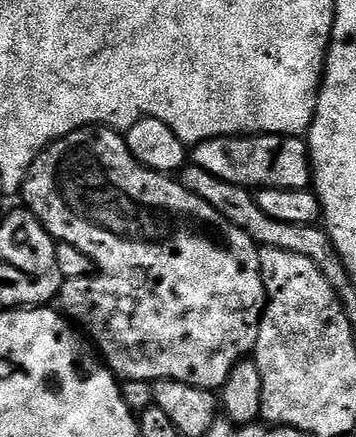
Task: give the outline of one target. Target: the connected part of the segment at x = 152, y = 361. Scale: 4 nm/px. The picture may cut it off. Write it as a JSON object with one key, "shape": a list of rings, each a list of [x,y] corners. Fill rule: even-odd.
{"shape":[[[92,127],[78,129],[69,135],[57,138],[49,148],[41,151],[41,155],[37,155],[37,159],[23,184],[22,197],[22,204],[42,222],[47,233],[56,242],[63,241],[69,243],[70,246],[77,247],[79,251],[84,251],[97,270],[89,278],[64,280],[59,291],[59,304],[62,305],[60,306],[62,312],[88,338],[91,336],[95,340],[96,346],[94,345],[94,348],[97,350],[98,356],[102,358],[116,378],[123,381],[141,379],[152,383],[176,381],[198,389],[219,391],[229,379],[229,373],[233,371],[233,367],[237,367],[237,363],[248,355],[254,354],[255,344],[259,338],[259,324],[263,318],[263,309],[267,306],[267,292],[263,286],[261,263],[259,262],[260,246],[256,245],[253,239],[249,239],[249,235],[245,235],[245,231],[233,227],[233,223],[229,223],[229,219],[225,219],[217,211],[213,211],[213,207],[209,207],[209,203],[205,203],[205,199],[193,195],[186,187],[180,185],[174,176],[165,173],[152,173],[150,169],[147,169],[131,154],[127,146],[127,138],[122,132],[106,127]]]}

